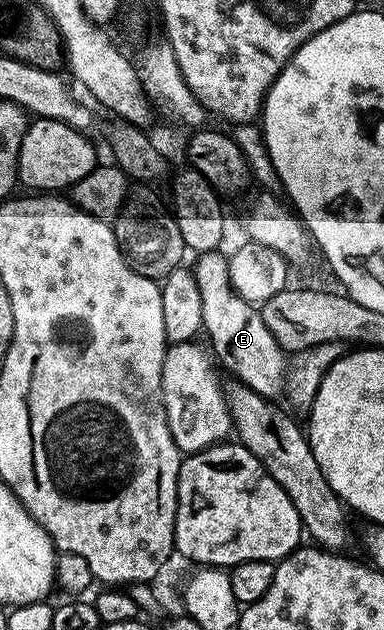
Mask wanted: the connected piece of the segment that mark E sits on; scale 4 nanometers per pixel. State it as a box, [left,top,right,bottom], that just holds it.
[191,250,287,400]

